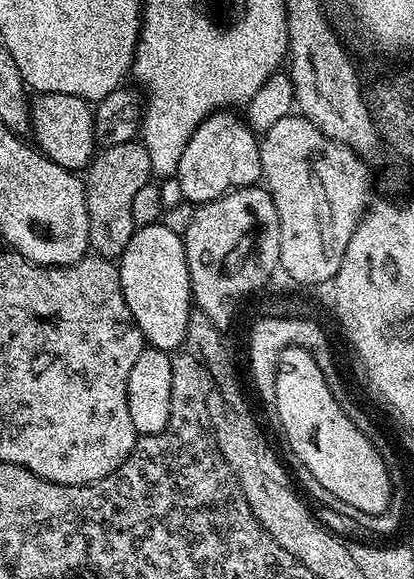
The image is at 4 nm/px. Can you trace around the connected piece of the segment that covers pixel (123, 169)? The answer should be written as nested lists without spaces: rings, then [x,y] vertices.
[[[131,140],[119,145],[102,148],[92,159],[85,175],[86,207],[89,209],[90,250],[105,259],[116,260],[123,255],[132,239],[136,226],[133,221],[133,198],[137,190],[143,188],[152,178],[148,151],[142,142]]]

